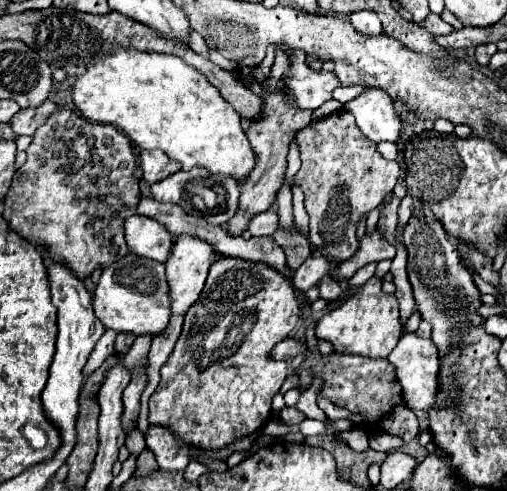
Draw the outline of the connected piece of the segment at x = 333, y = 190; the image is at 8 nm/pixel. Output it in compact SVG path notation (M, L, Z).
M347 110L311 122L297 132L297 142L303 164L295 178L305 192L309 240L329 262L339 264L357 252L355 226L393 190L399 178L399 164L385 160L377 152L377 144L361 134Z

